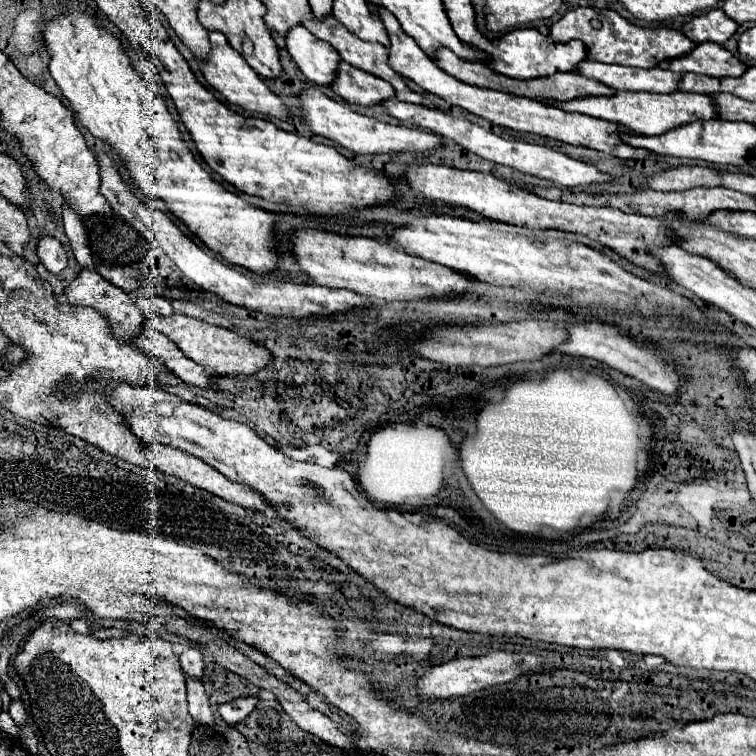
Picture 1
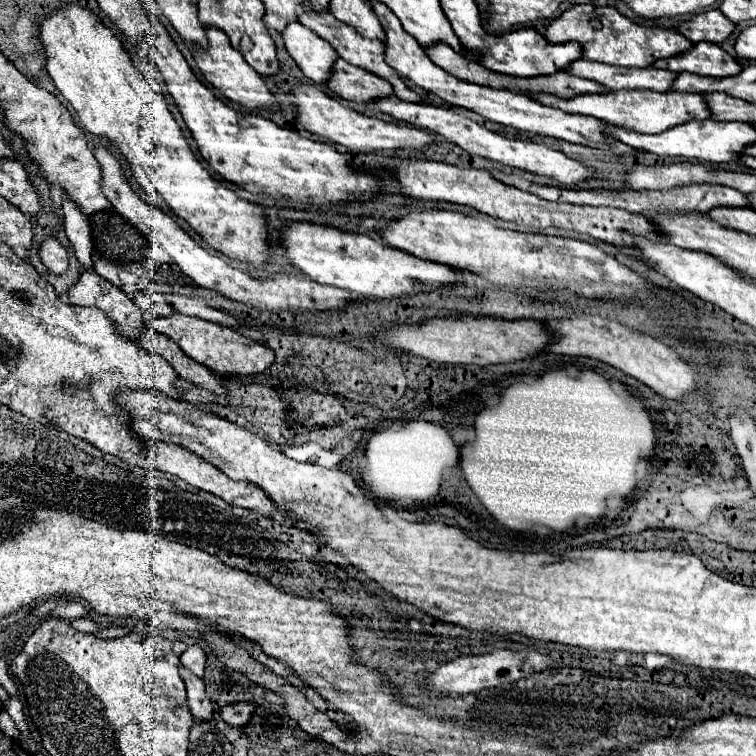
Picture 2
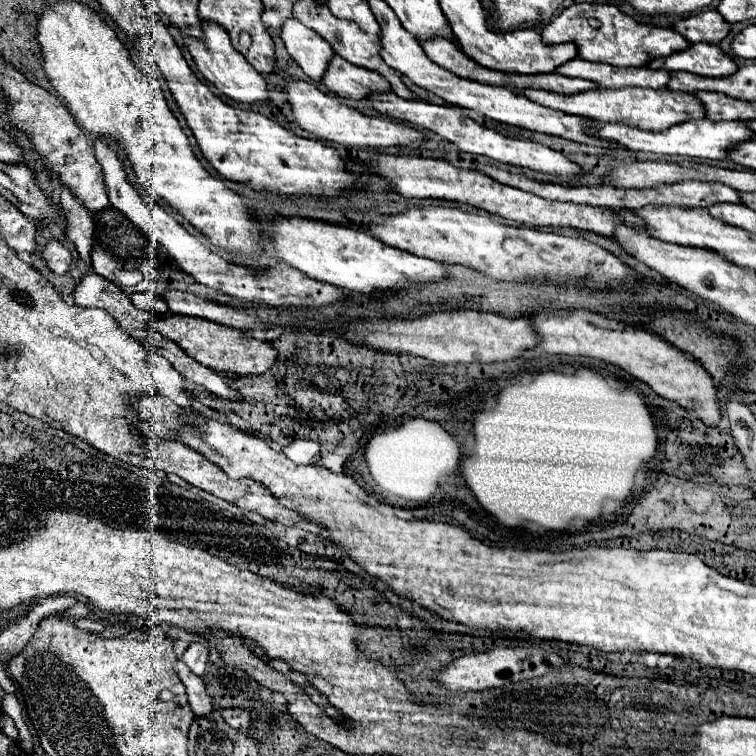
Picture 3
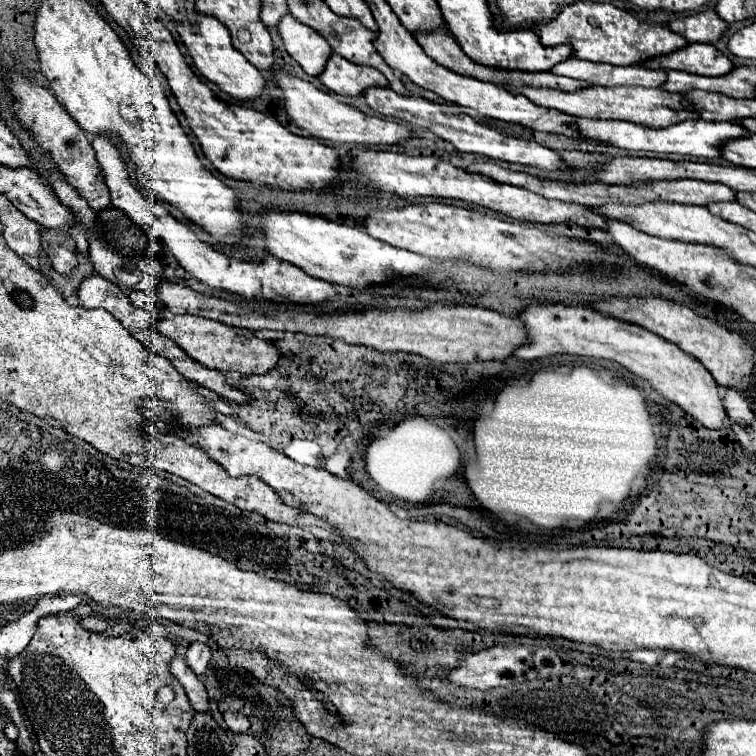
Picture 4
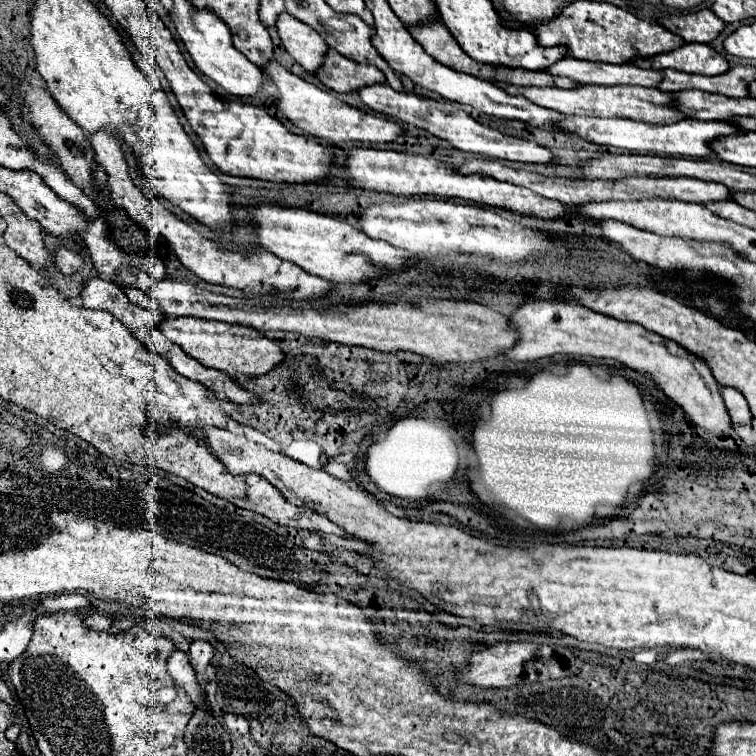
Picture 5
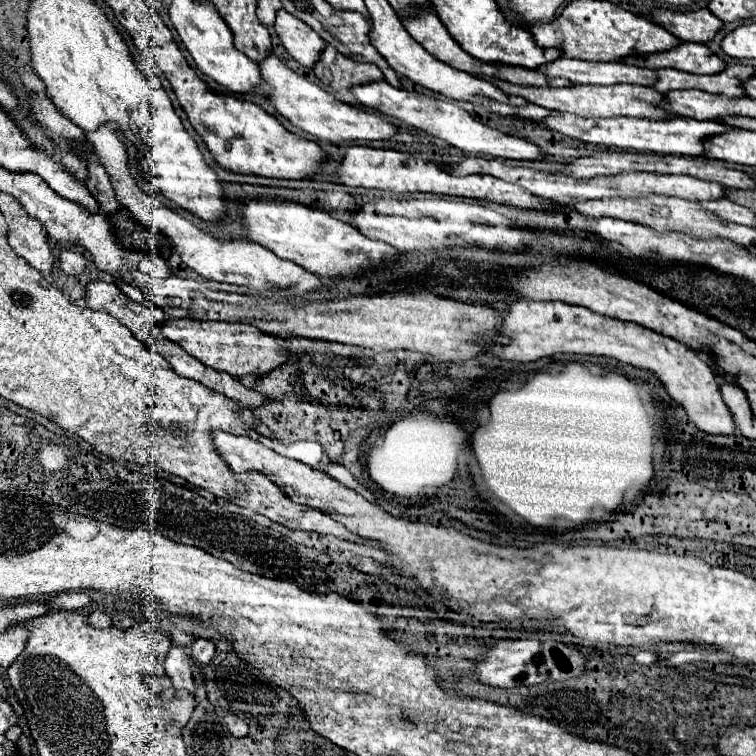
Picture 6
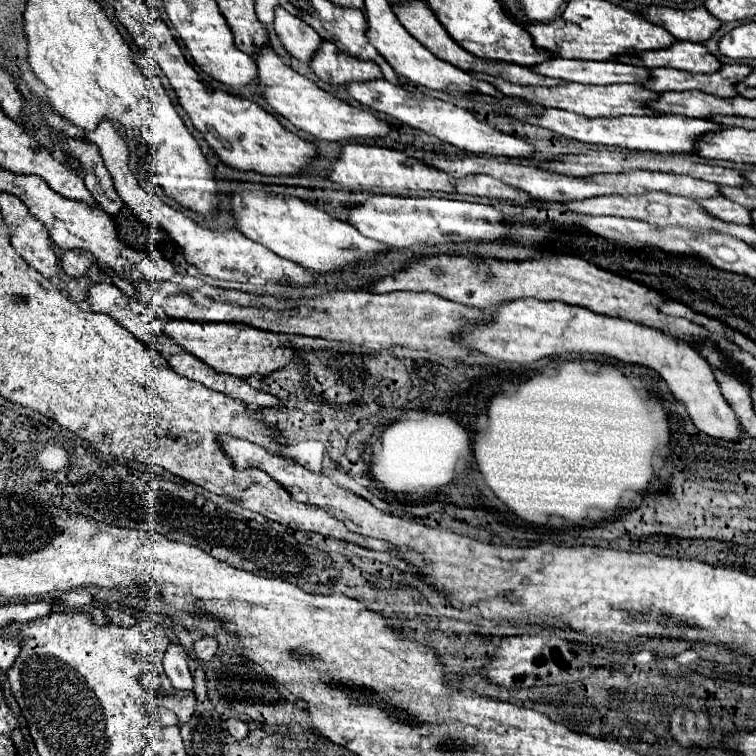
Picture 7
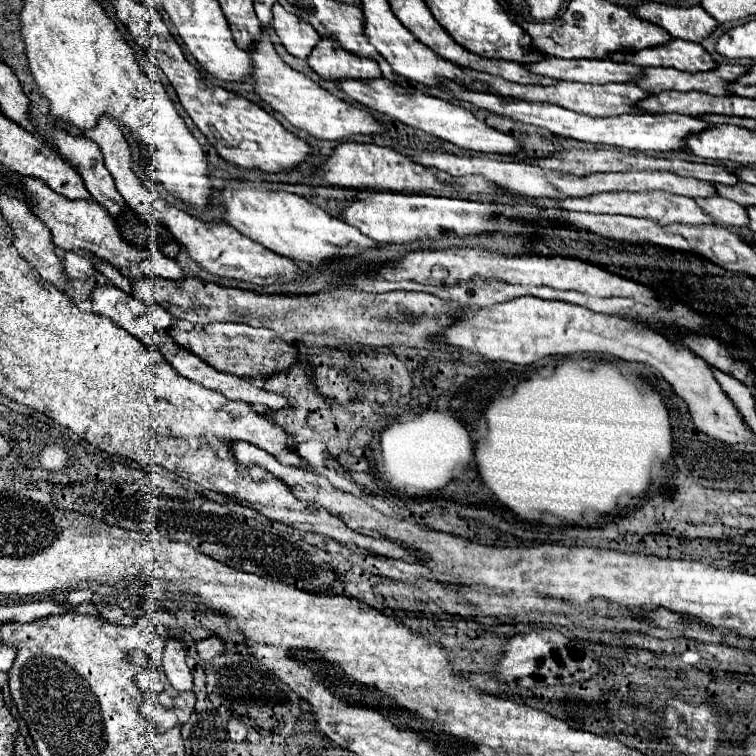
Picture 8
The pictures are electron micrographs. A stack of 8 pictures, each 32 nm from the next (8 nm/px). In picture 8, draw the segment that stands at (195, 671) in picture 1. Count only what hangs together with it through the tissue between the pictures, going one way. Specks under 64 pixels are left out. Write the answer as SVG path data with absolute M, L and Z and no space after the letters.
M210 636L210 638L196 642L196 650L202 660L212 660L214 656L218 656L222 652L222 648L224 648L224 644L216 636Z

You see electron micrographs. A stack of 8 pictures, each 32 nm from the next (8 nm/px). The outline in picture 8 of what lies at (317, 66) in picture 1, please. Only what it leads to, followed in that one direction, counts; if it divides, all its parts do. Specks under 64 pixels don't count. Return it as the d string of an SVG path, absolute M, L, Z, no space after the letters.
M276 4L272 8L272 12L274 12L272 26L274 26L280 42L284 44L284 48L292 56L306 60L310 56L310 50L320 40L318 32L312 26L308 26L308 22L304 22L298 16L292 16L290 12L286 12L280 4Z

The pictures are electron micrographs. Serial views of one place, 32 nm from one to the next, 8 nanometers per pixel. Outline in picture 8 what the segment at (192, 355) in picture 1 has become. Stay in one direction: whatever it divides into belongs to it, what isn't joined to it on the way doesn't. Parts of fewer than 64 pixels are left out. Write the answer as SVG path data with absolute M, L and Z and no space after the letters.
M172 320L168 326L168 334L176 344L184 346L188 352L202 358L206 364L212 364L218 372L236 374L240 378L254 376L270 376L272 372L282 372L296 360L296 346L282 342L276 338L272 330L256 330L240 324L208 324L208 328L200 328L200 324L188 324L186 320Z

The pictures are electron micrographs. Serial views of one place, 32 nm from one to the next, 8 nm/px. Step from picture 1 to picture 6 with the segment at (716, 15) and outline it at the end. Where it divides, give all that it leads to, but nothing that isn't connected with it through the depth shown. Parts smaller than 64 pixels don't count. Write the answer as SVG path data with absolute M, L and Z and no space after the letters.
M708 8L696 12L654 10L654 22L676 34L682 42L710 42L724 26Z

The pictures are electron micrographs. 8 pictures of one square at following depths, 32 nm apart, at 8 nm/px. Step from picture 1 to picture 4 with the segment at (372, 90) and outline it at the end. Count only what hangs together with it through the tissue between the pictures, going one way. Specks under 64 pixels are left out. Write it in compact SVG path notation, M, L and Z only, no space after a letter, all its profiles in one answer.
M336 54L330 56L324 72L320 74L320 82L328 90L332 90L340 96L360 96L360 92L364 92L364 88L388 86L388 80L384 80L384 76L378 70L374 70L370 66L352 64Z

